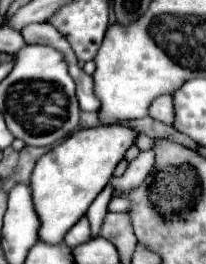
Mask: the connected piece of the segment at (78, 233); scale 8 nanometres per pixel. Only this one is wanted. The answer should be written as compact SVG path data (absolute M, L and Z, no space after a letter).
M82 217L64 237L64 243L70 245L70 247L76 247L76 245L82 245L90 239L90 223L86 217Z

